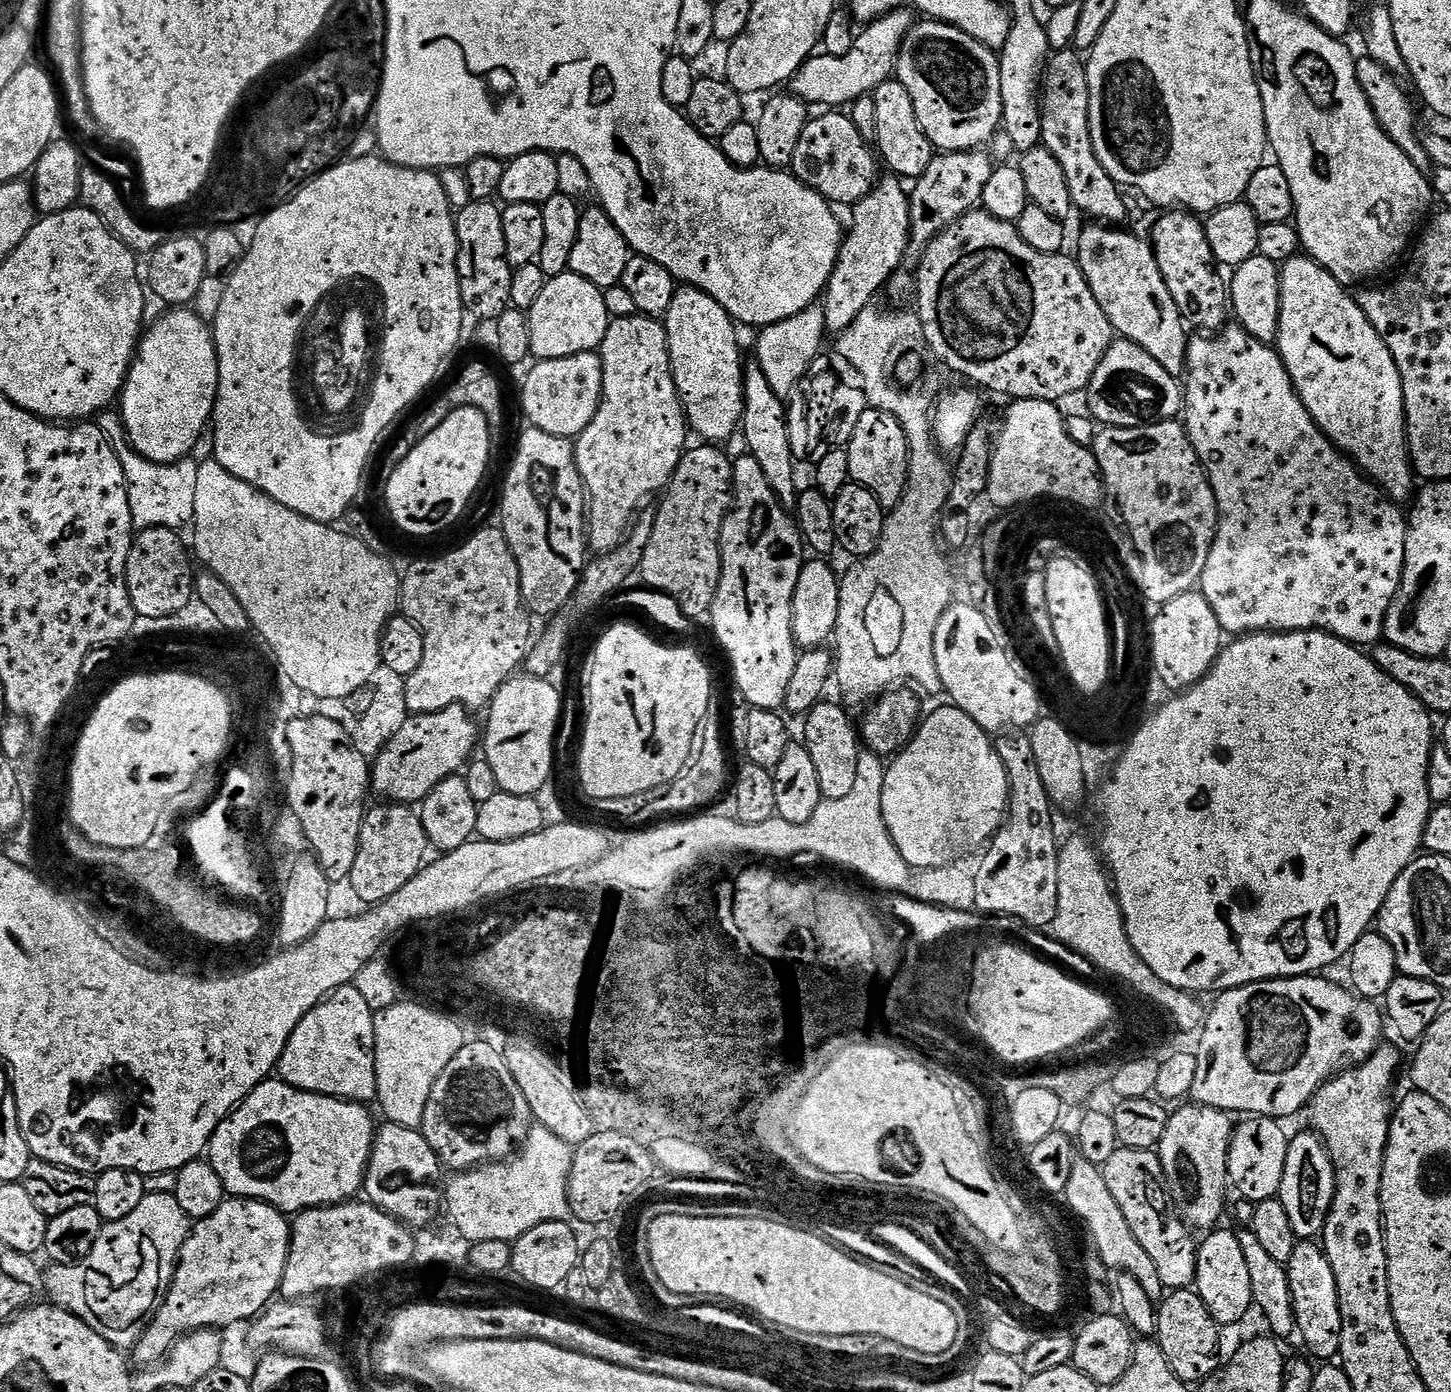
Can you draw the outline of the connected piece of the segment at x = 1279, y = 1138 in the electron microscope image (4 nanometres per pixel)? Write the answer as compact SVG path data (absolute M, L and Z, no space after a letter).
M1267 1116L1244 1118L1235 1125L1230 1150L1228 1151L1228 1178L1233 1189L1240 1191L1243 1199L1259 1202L1272 1197L1279 1197L1282 1174L1286 1170L1286 1154L1288 1153L1289 1133L1284 1133L1285 1125L1278 1120L1270 1120Z

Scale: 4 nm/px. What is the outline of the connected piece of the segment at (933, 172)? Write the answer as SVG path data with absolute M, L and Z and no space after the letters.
M984 150L940 152L933 155L930 166L926 166L926 174L922 174L910 188L910 248L913 253L923 253L934 237L945 232L956 221L957 214L971 212L981 203L993 169L994 161Z

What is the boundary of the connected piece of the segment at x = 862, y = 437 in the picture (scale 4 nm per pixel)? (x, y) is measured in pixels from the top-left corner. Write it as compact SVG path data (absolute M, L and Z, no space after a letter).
M867 407L858 426L854 429L853 437L848 445L848 457L850 458L850 470L848 475L851 483L860 484L884 509L897 508L900 499L904 497L908 489L908 438L906 430L900 425L898 418L881 408Z

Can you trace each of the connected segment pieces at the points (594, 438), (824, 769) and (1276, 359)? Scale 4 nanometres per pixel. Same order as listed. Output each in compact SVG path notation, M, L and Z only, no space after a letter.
M639 314L627 316L626 318L613 319L611 323L609 323L606 334L604 335L604 341L600 344L598 351L600 361L602 362L602 370L604 371L602 402L598 406L598 414L594 414L594 422L590 422L590 426L586 426L586 430L582 430L582 434L575 437L574 447L576 449L576 465L580 471L580 477L584 480L584 491L586 493L586 535L591 551L596 554L603 554L605 552L613 552L615 548L620 547L620 545L624 543L634 517L641 511L641 509L639 510L640 503L642 503L643 500L650 499L655 492L660 494L667 489L668 484L672 480L672 476L676 472L678 462L685 454L686 445L689 443L687 440L688 436L690 437L690 429L688 427L688 417L684 415L684 407L680 405L680 395L676 389L674 374L670 366L668 335L666 334L663 323L661 323L659 319Z
M819 702L804 720L806 722L802 743L810 750L810 759L814 762L814 770L818 774L820 794L825 800L837 800L850 794L858 775L858 758L862 751L862 740L858 735L857 725L855 728L848 717L849 709L837 704Z
M1225 326L1215 334L1193 335L1188 342L1188 367L1186 369L1186 391L1184 392L1182 423L1184 429L1188 432L1188 437L1194 446L1194 450L1198 454L1200 465L1204 467L1204 472L1208 475L1208 481L1214 490L1214 498L1216 499L1216 537L1210 546L1210 558L1206 558L1206 570L1202 570L1202 578L1200 579L1198 590L1206 598L1206 602L1210 602L1210 610L1214 610L1214 614L1218 617L1218 622L1222 626L1224 633L1239 638L1248 635L1250 632L1329 632L1338 638L1342 638L1347 644L1354 644L1357 646L1375 646L1381 643L1384 634L1386 614L1390 610L1390 606L1398 594L1400 583L1402 582L1402 574L1404 573L1404 555L1406 554L1408 521L1405 513L1400 513L1401 505L1397 503L1397 501L1391 500L1389 496L1385 496L1383 488L1369 480L1368 477L1365 476L1364 473L1361 472L1360 469L1357 468L1356 465L1353 464L1352 461L1349 460L1331 440L1328 439L1326 433L1324 433L1324 431L1322 431L1322 429L1314 422L1314 418L1310 418L1310 414L1306 410L1302 398L1296 392L1296 387L1290 378L1290 374L1286 370L1286 366L1282 362L1279 351L1277 351L1272 344L1264 344L1258 338L1254 338L1245 328L1239 326Z

